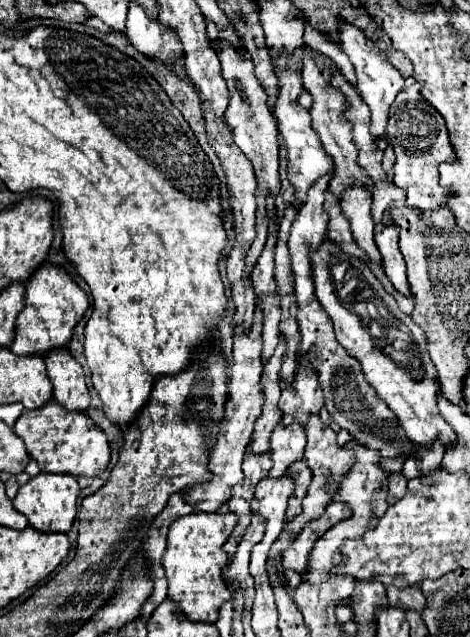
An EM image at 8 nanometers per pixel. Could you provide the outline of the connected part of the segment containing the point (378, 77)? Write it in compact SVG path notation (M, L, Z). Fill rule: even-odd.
M339 23L341 25L341 49L349 55L355 73L357 73L357 89L363 95L363 101L371 109L371 135L373 137L383 137L387 131L387 119L389 119L389 107L395 101L397 93L403 89L403 77L401 73L387 61L387 55L377 49L373 41L369 41L361 29L349 23Z

